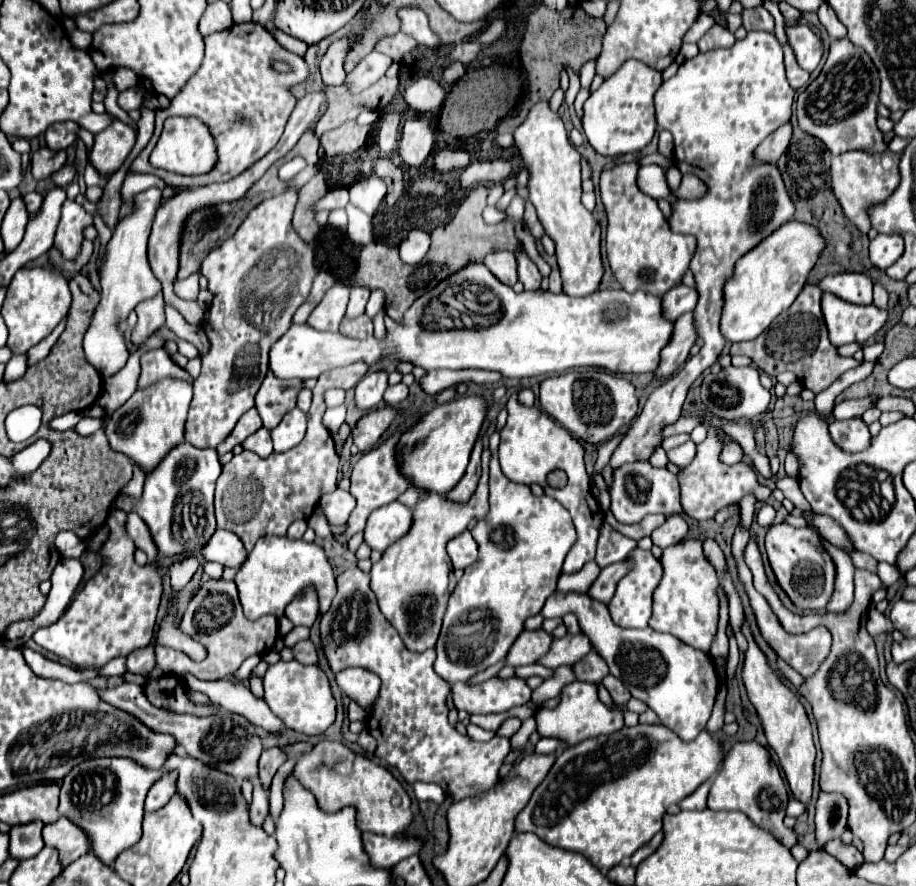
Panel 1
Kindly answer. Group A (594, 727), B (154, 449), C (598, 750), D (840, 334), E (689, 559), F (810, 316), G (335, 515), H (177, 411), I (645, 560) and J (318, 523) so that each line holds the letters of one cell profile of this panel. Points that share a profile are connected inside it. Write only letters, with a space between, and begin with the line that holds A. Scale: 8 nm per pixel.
A
B H
C
D
E
F
G
I
J

